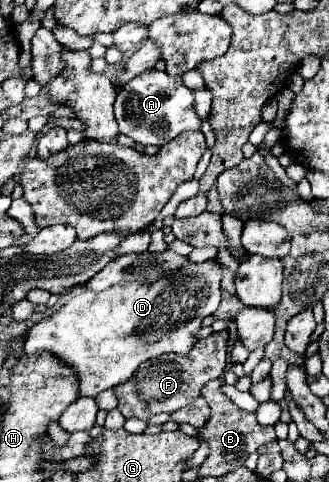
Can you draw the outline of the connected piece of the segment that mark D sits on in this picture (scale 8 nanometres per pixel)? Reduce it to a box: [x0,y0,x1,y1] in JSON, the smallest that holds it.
[24,259,222,397]

